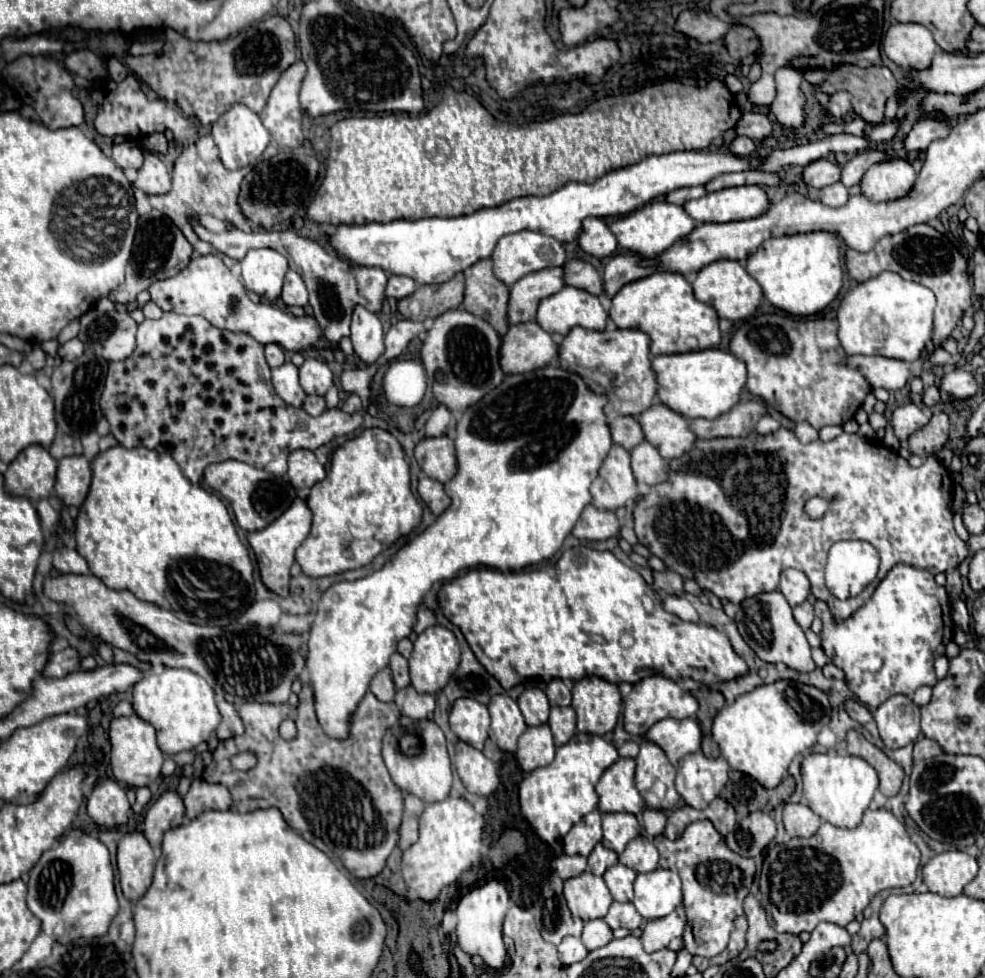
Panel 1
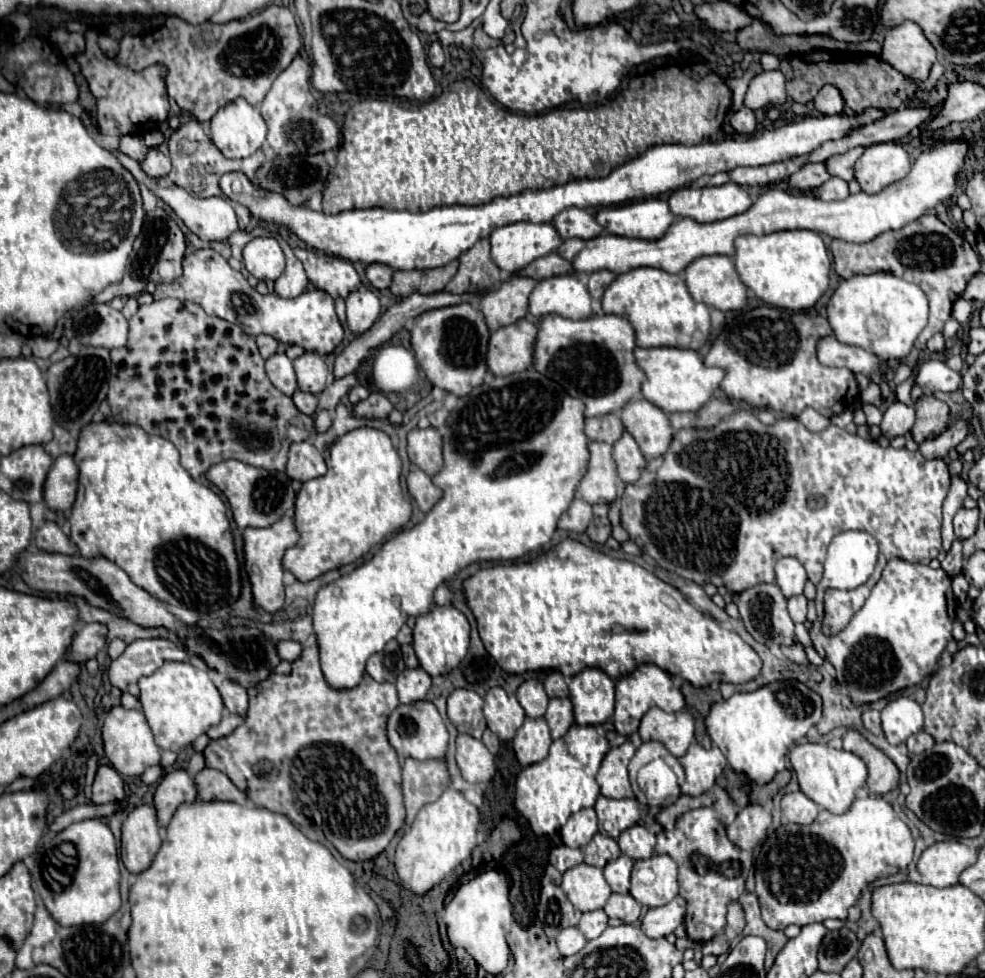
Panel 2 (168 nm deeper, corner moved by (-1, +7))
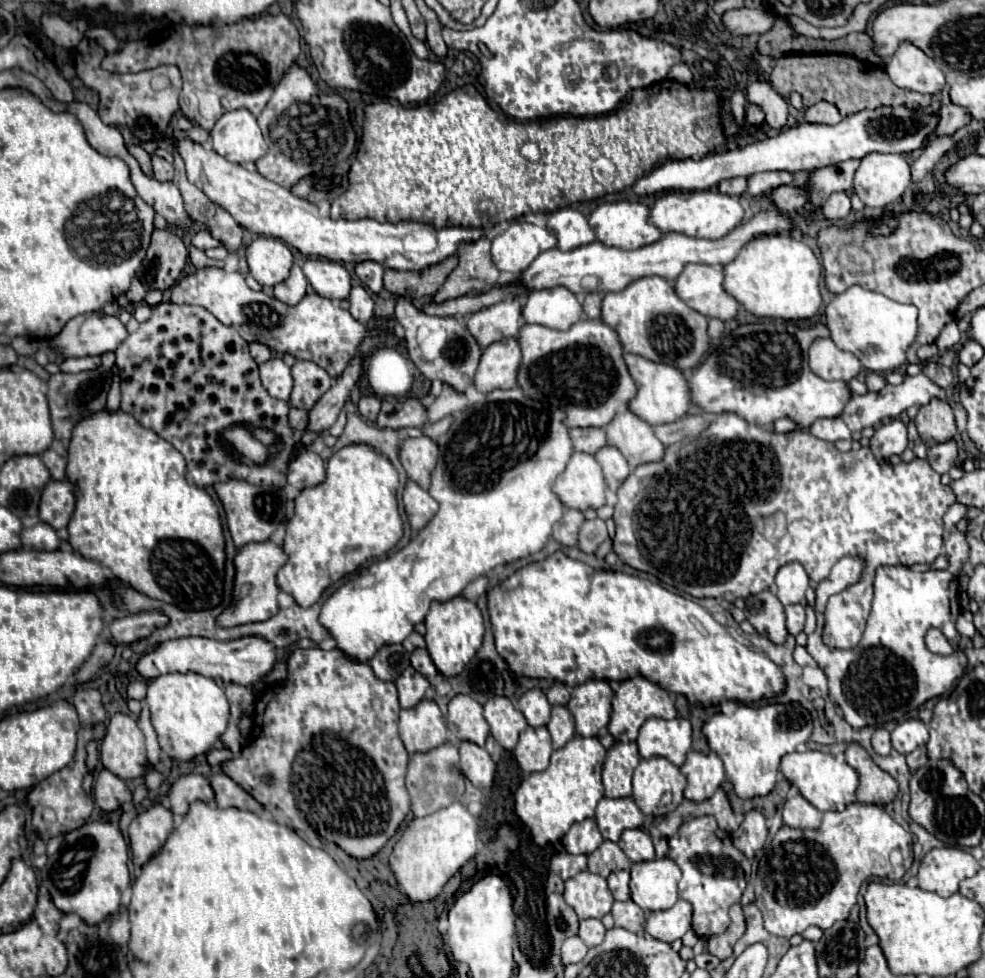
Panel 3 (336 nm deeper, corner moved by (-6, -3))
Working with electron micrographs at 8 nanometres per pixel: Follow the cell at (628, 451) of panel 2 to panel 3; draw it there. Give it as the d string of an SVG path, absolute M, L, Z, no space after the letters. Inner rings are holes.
M606 446L606 448L600 448L594 458L602 464L602 474L606 476L606 484L612 492L616 492L620 488L620 484L628 478L630 474L630 466L626 462L626 458L612 446Z

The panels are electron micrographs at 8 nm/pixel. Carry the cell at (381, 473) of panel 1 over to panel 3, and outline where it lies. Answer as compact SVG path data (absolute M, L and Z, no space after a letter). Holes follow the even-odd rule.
M352 444L336 450L326 462L326 480L318 486L304 488L296 498L296 510L286 524L286 538L282 544L288 560L276 576L276 584L280 586L280 590L290 594L298 606L312 606L330 584L338 582L350 572L356 572L358 566L366 560L384 556L388 550L392 550L402 538L402 520L398 514L396 488L398 472L386 456L378 454L366 444Z

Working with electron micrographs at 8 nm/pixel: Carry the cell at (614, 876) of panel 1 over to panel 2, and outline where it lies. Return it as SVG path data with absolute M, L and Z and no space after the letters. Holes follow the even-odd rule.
M621 854L617 860L609 862L605 868L605 880L609 882L611 890L617 894L629 894L629 876L633 870L633 860Z

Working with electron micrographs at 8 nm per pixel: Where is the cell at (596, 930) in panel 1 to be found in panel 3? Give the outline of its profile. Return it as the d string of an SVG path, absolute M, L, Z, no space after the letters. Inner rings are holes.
M588 918L588 920L580 920L580 932L578 936L588 944L588 946L598 946L602 944L606 934L606 928L600 920L596 918Z

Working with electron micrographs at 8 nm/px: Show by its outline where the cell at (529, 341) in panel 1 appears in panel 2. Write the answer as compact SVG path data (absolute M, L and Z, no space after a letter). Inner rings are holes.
M525 318L511 326L495 330L489 340L487 366L495 376L509 376L527 370L533 364L533 342L537 340L537 326Z

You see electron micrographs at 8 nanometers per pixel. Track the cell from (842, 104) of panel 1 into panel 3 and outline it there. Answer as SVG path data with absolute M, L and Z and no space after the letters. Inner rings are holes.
M818 102L810 108L806 108L804 112L804 120L806 122L814 122L814 124L838 124L842 120L838 108L830 102Z

